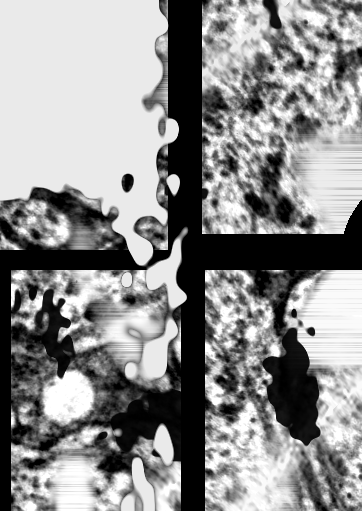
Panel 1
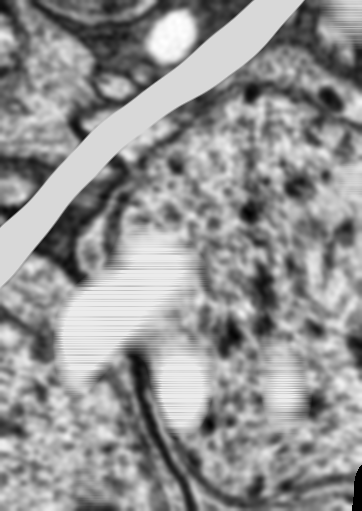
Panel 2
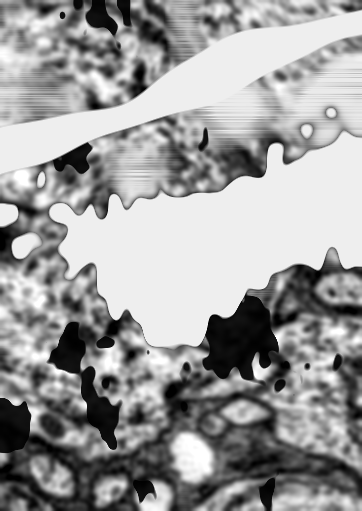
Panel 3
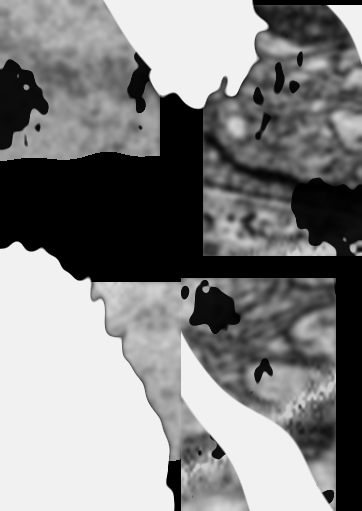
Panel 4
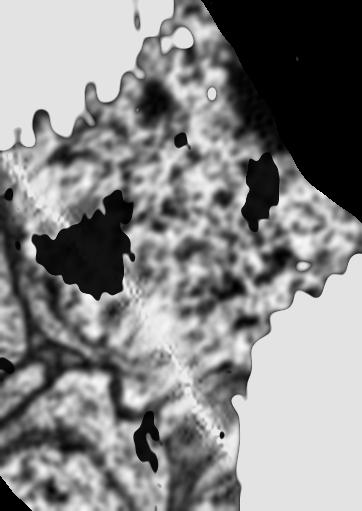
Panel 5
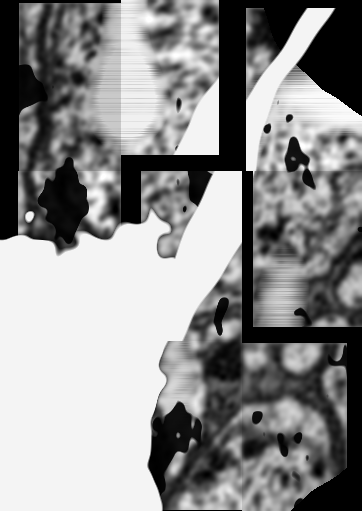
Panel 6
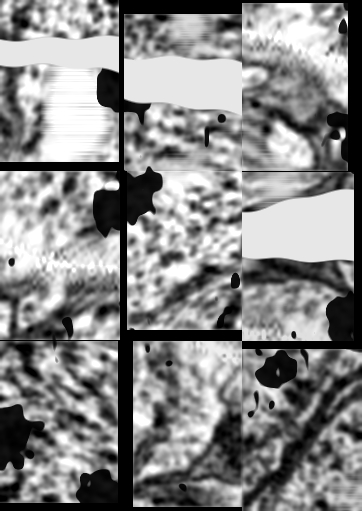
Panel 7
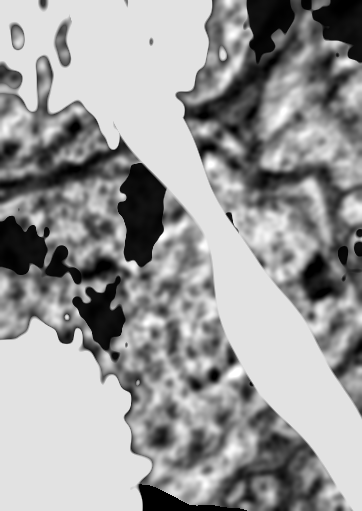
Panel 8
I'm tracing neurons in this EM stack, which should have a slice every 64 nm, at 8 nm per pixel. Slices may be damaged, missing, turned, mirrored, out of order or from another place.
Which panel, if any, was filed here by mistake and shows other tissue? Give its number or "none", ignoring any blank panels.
4

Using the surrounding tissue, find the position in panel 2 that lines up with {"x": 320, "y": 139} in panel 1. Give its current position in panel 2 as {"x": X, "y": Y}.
{"x": 330, "y": 332}

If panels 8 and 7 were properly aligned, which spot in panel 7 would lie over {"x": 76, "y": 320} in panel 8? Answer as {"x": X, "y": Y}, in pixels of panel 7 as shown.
{"x": 69, "y": 488}

